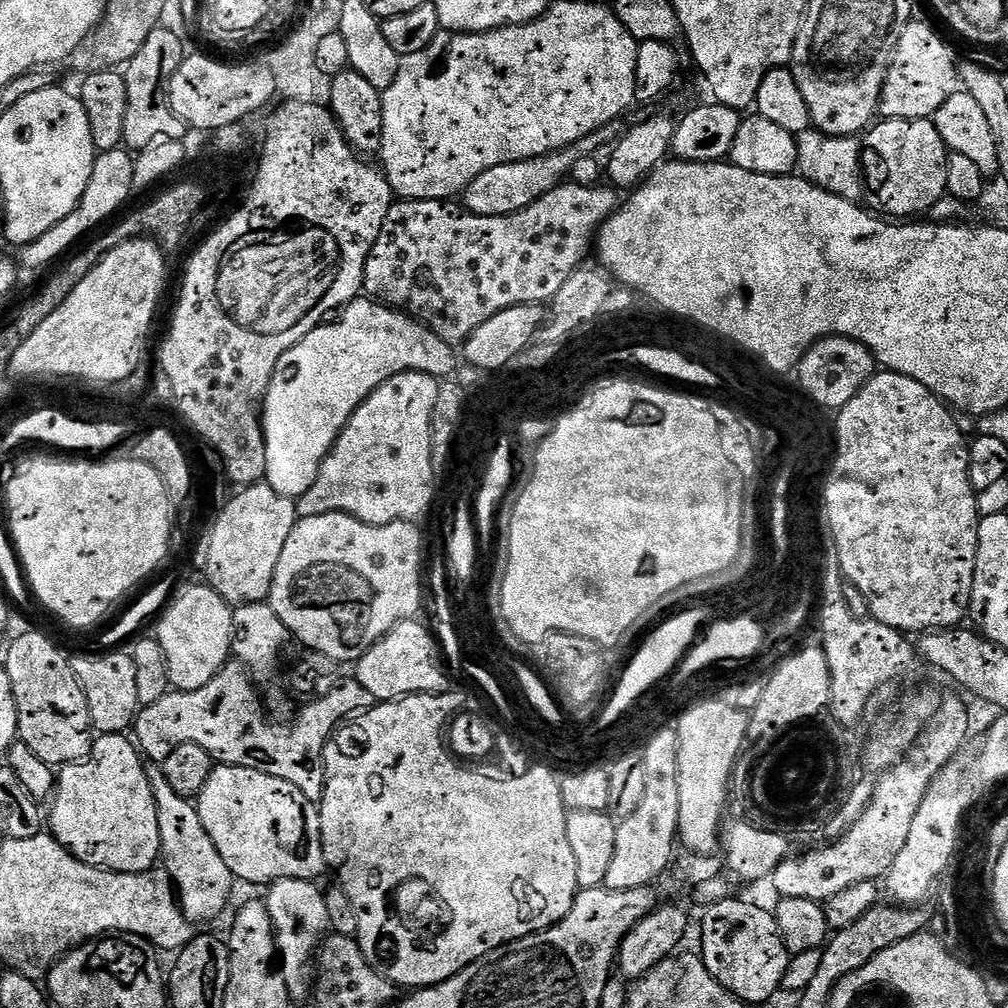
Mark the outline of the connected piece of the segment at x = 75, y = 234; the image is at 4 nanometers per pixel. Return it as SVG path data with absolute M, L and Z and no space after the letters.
M123 147L115 148L109 152L99 153L94 162L94 170L90 174L90 182L86 186L86 194L82 194L78 206L70 214L66 214L66 218L62 218L62 222L58 222L58 226L46 230L46 234L42 234L42 238L23 245L23 247L19 249L21 260L19 260L19 263L21 265L24 263L28 268L44 268L47 264L52 263L52 265L55 265L61 257L71 253L73 249L85 239L83 236L86 235L87 232L93 231L92 233L95 233L101 226L107 225L109 221L113 219L111 216L114 215L131 196L134 196L135 165L136 161L133 153L125 150Z

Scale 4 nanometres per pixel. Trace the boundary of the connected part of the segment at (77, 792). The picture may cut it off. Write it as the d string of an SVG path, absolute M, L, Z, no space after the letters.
M100 734L95 737L92 745L92 753L85 760L79 760L76 764L66 764L59 769L58 779L55 781L54 795L51 797L52 816L50 812L50 832L55 836L57 842L74 858L86 862L95 868L104 868L107 872L121 872L122 874L138 874L139 872L150 872L157 867L161 859L160 851L160 831L158 830L158 806L154 798L154 790L150 786L150 778L142 753L135 743L124 734Z

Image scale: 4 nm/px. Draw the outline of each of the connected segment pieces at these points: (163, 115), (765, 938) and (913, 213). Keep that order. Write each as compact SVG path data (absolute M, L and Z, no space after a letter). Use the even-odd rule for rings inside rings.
M157 27L142 43L134 58L123 65L126 82L126 130L124 144L133 153L139 154L162 140L184 140L186 125L172 113L166 99L166 86L170 78L182 66L186 55L185 41L168 30Z
M729 898L711 905L704 916L704 921L700 924L700 949L699 955L702 957L706 970L727 992L732 993L740 1000L745 1000L749 1006L764 1004L777 991L781 991L786 974L790 954L780 937L780 931L776 925L775 915L764 908L759 908L756 904L747 904L744 900Z
M881 119L873 123L862 140L862 171L867 207L888 218L920 218L923 212L924 215L931 213L932 207L945 199L948 190L948 154L942 134L938 134L931 119Z

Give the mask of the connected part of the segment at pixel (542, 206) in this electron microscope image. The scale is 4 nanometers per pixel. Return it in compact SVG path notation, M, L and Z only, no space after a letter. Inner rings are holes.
M565 182L559 184L554 190L550 190L550 194L538 198L538 202L534 202L526 210L515 212L514 214L506 214L505 216L474 214L459 203L447 200L400 200L393 203L390 214L382 226L382 234L378 234L378 242L374 242L374 246L370 250L370 258L366 262L364 292L371 299L386 304L388 307L397 309L411 316L412 319L420 321L431 332L438 334L438 338L442 338L442 342L453 346L462 346L478 330L478 326L482 326L482 322L490 322L490 318L494 318L494 314L502 314L502 310L510 310L510 306L522 306L523 304L543 305L545 302L550 302L558 294L558 290L562 290L566 278L570 278L575 274L576 269L587 261L584 259L587 258L588 251L591 248L593 251L594 245L598 240L600 228L617 210L617 189L612 186L604 187L587 188L586 186Z

